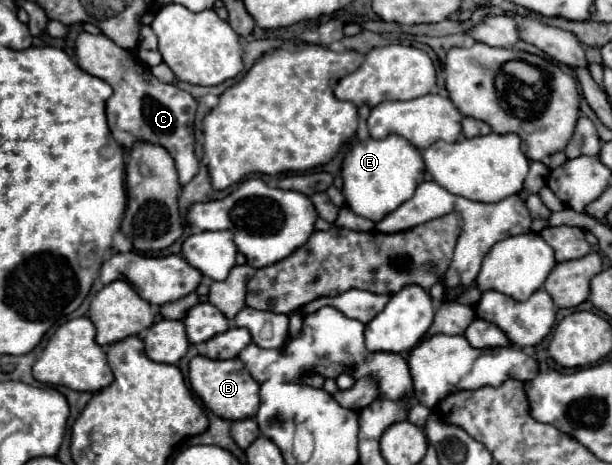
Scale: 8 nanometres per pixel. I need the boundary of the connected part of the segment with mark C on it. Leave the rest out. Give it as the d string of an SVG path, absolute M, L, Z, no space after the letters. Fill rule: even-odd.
M81 33L75 41L75 55L81 69L85 69L89 75L107 81L113 87L113 95L107 101L107 121L115 141L127 149L131 149L135 143L161 145L163 149L169 151L169 155L175 161L179 183L181 185L189 183L199 171L199 163L193 151L195 149L193 121L195 121L197 101L193 99L191 107L191 95L187 91L157 81L149 71L149 67L145 67L135 53L121 49L103 33L99 35ZM189 127L191 127L191 145L189 145Z

